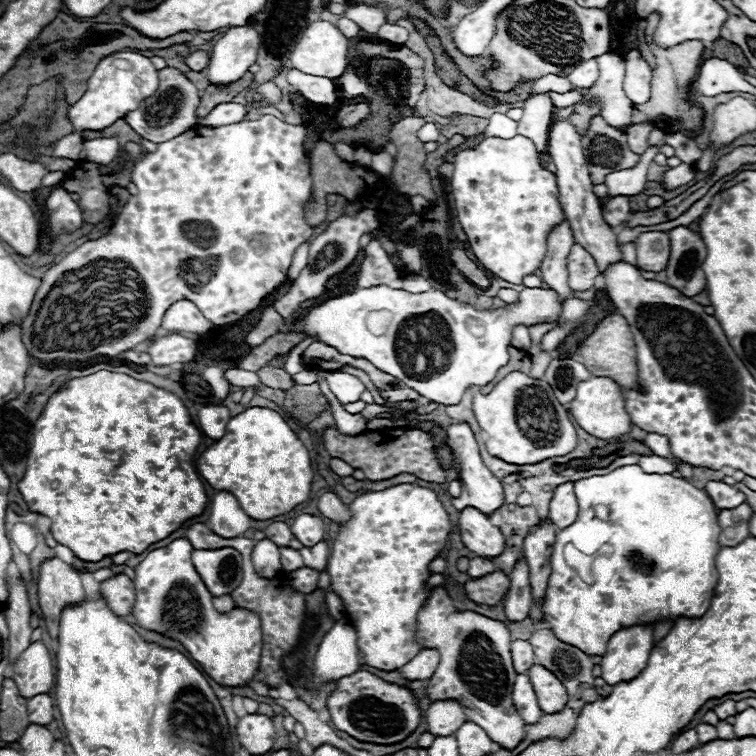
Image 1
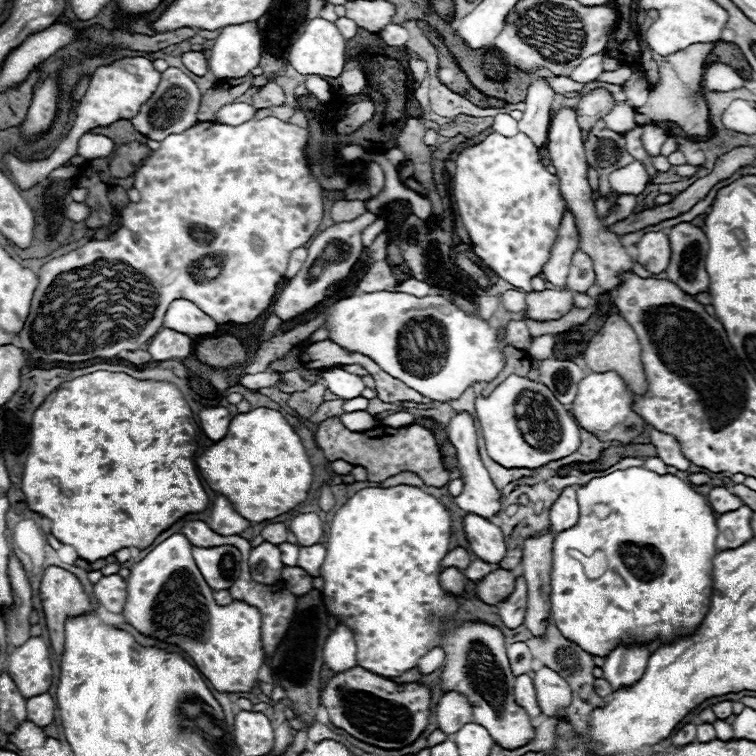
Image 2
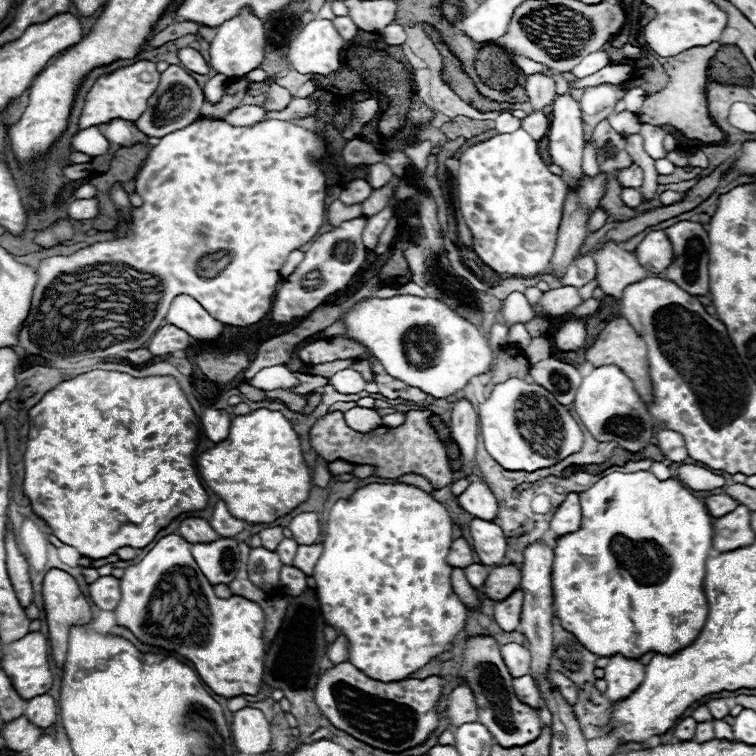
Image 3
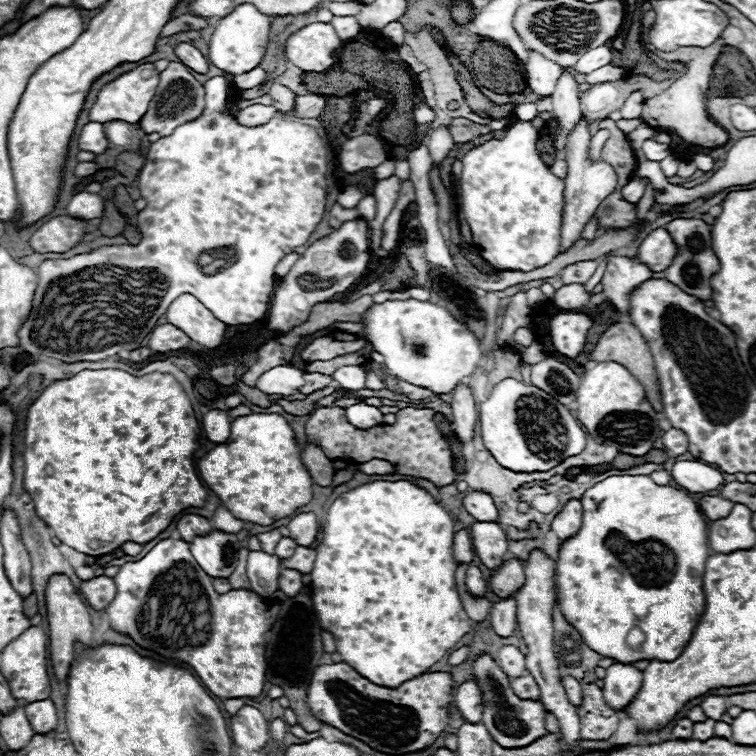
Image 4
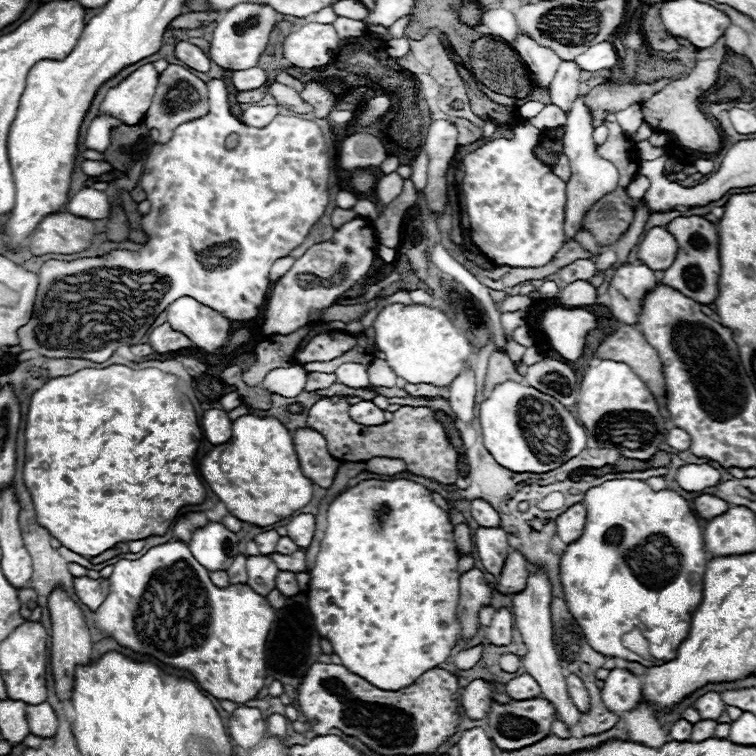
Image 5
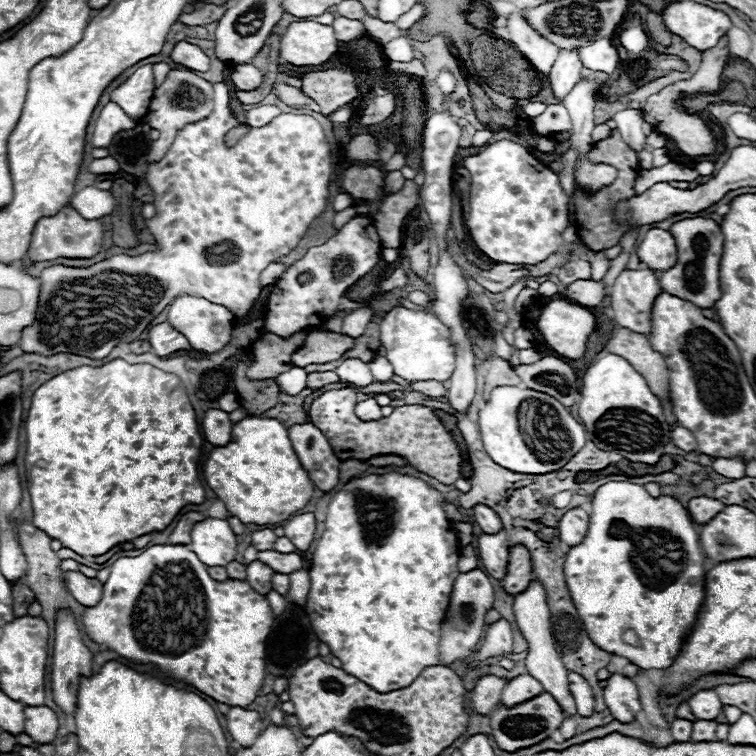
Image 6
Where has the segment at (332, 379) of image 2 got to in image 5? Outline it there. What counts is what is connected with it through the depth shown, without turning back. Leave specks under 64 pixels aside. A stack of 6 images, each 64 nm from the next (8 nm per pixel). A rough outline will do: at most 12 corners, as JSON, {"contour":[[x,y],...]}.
{"contour":[[358,362],[336,368],[340,384],[368,388],[368,368]]}

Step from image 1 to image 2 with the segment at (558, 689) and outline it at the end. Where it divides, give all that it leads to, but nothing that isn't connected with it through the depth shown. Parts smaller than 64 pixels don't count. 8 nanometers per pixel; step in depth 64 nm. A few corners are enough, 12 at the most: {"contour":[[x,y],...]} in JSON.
{"contour":[[540,668],[534,676],[540,710],[554,716],[572,702],[568,682]]}

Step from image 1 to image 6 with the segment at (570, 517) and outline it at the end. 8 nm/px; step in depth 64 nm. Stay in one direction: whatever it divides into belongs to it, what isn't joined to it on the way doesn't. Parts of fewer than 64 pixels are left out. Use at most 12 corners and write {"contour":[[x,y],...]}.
{"contour":[[568,510],[558,530],[568,546],[580,544],[588,532],[588,512]]}

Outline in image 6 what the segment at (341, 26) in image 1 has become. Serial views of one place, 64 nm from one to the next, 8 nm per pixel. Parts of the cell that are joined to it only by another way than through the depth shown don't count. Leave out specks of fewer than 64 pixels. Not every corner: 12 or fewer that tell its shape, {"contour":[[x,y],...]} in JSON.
{"contour":[[334,18],[338,42],[356,40],[366,32],[360,20]]}

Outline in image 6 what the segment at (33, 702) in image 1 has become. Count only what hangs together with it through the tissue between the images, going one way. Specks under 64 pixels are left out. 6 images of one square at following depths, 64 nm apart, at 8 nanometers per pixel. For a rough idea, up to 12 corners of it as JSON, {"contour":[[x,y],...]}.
{"contour":[[26,706],[24,732],[38,744],[58,734],[48,706]]}

